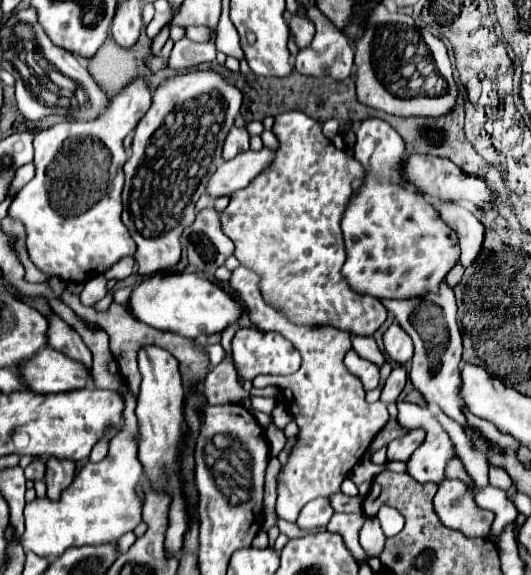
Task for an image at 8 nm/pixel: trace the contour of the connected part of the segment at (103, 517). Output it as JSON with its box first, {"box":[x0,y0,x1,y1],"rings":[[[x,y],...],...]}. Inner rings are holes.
{"box":[19,382,143,558],"rings":[[[125,382],[120,393],[125,405],[123,428],[109,442],[107,456],[97,464],[87,462],[57,502],[35,498],[25,506],[25,534],[19,538],[25,550],[33,550],[37,556],[57,558],[67,548],[117,542],[125,532],[131,532],[141,524],[143,500],[137,494],[137,484],[143,478],[143,466],[138,460],[135,440],[138,433],[134,414],[136,399]]]}

